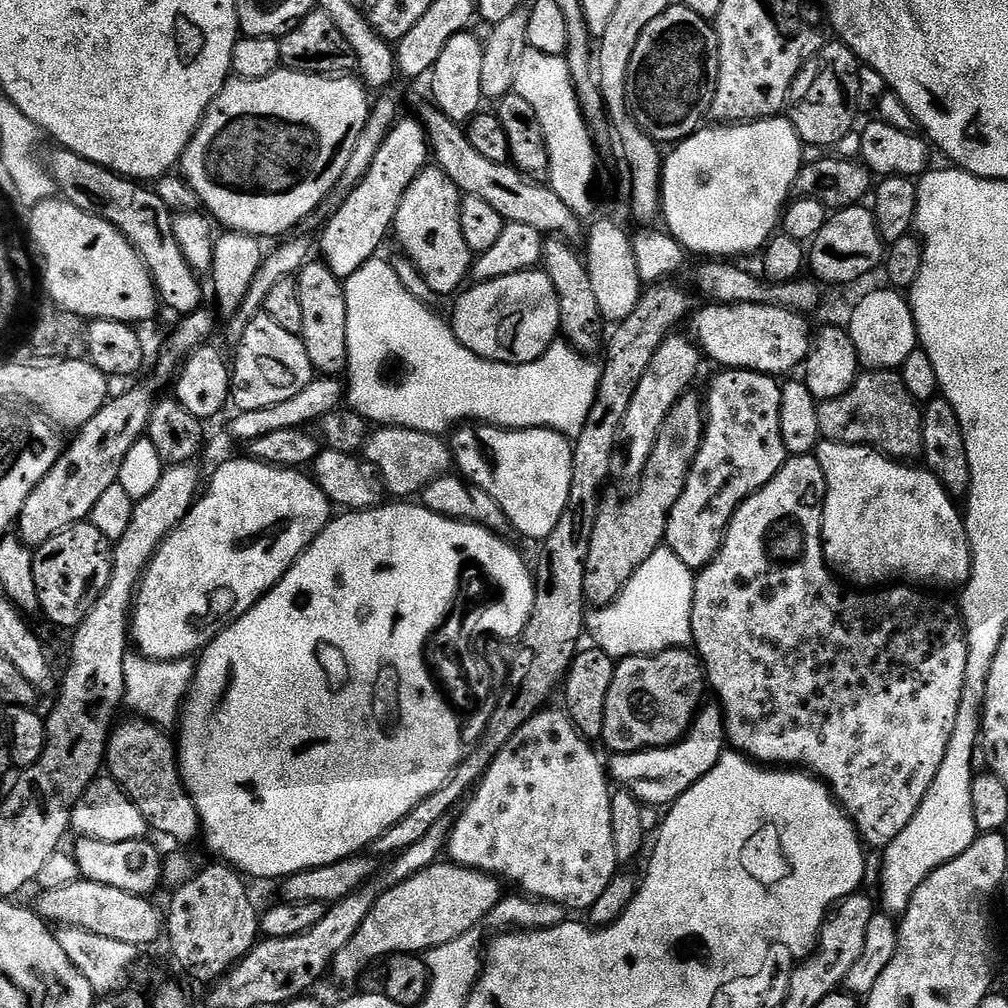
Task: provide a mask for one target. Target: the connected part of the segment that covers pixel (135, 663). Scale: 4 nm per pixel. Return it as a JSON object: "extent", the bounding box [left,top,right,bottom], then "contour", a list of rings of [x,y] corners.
{"extent":[124,654,196,730],"contour":[[[130,654],[124,663],[126,690],[124,704],[129,713],[141,720],[148,720],[159,728],[172,730],[181,723],[182,709],[192,688],[192,678],[196,674],[196,664],[191,659],[150,660],[141,654]]]}

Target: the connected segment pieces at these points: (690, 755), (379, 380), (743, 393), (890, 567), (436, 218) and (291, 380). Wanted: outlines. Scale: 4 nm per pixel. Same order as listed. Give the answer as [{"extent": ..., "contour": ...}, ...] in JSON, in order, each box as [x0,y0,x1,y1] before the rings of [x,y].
[{"extent":[610,702,726,806],"contour":[[[708,702],[696,713],[695,720],[688,727],[688,732],[676,744],[669,748],[644,748],[640,752],[617,752],[610,760],[610,776],[616,780],[623,791],[634,794],[641,805],[664,804],[670,806],[694,782],[702,782],[714,766],[724,757],[726,751],[726,737],[724,734],[724,710],[719,703]]]},{"extent":[343,258,601,438],"contour":[[[373,258],[362,266],[362,270],[355,272],[350,279],[343,281],[344,293],[346,294],[346,342],[348,343],[348,366],[346,369],[346,404],[351,411],[359,416],[365,416],[368,421],[376,426],[395,426],[397,428],[413,428],[419,432],[430,432],[433,434],[448,434],[457,426],[465,422],[483,422],[488,426],[498,428],[552,428],[556,432],[561,432],[563,436],[575,438],[582,430],[590,410],[594,406],[594,398],[598,394],[600,385],[601,365],[596,364],[595,359],[589,358],[583,352],[577,352],[571,344],[567,342],[557,342],[552,344],[542,358],[538,358],[529,364],[499,364],[493,360],[484,360],[478,354],[466,350],[462,342],[453,334],[447,319],[439,320],[432,313],[432,310],[425,304],[418,302],[402,282],[398,282],[398,274],[394,274],[391,263],[387,259]]]},{"extent":[664,370,789,570],"contour":[[[720,370],[717,376],[713,378],[712,385],[708,388],[708,396],[706,392],[706,419],[704,421],[704,437],[702,438],[702,446],[698,450],[698,454],[694,458],[694,462],[690,466],[690,474],[686,478],[686,486],[682,490],[682,494],[678,498],[678,502],[674,502],[674,510],[670,510],[670,518],[666,526],[666,534],[664,535],[664,544],[669,550],[677,556],[686,567],[693,570],[705,568],[713,558],[720,552],[720,547],[724,544],[724,534],[728,530],[728,523],[734,518],[734,514],[742,506],[742,502],[746,502],[758,490],[762,490],[762,486],[766,486],[774,478],[774,474],[778,474],[778,470],[782,470],[785,460],[789,459],[786,446],[782,442],[782,426],[780,425],[780,407],[782,406],[782,394],[780,393],[782,384],[775,376],[767,376],[765,372],[745,372],[743,370]]]},{"extent":[814,442,972,590],"contour":[[[821,442],[816,445],[814,455],[826,478],[824,559],[837,577],[864,590],[889,582],[923,586],[928,590],[963,589],[972,573],[972,547],[968,544],[968,530],[964,527],[961,509],[960,512],[956,509],[957,501],[948,495],[936,475],[929,472],[927,467],[909,466],[859,444]]]},{"extent":[392,166,474,298],"contour":[[[429,166],[421,170],[418,178],[410,182],[406,194],[402,194],[396,221],[392,224],[394,240],[396,236],[404,247],[401,248],[403,255],[412,260],[422,278],[426,278],[426,286],[440,298],[451,297],[465,287],[474,263],[474,254],[462,238],[461,199],[460,189],[450,182],[448,175],[438,167]]]},{"extent":[230,314,314,413],"contour":[[[263,314],[254,318],[250,326],[242,334],[235,345],[236,361],[230,364],[232,373],[231,403],[236,404],[237,413],[250,410],[262,410],[266,406],[278,406],[278,402],[286,402],[306,390],[308,383],[314,378],[310,354],[306,354],[306,346],[299,336],[282,330],[282,326],[274,323],[274,318]]]}]

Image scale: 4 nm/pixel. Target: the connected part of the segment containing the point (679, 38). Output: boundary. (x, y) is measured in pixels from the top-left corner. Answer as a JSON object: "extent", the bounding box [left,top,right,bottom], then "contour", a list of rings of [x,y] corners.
{"extent":[626,2,720,146],"contour":[[[678,2],[673,3],[672,7],[658,14],[658,18],[654,18],[654,22],[646,26],[646,30],[642,30],[642,38],[638,38],[638,46],[634,46],[634,54],[626,70],[628,109],[632,111],[632,117],[650,139],[661,146],[675,146],[680,141],[687,140],[705,123],[716,97],[719,73],[720,47],[716,41],[715,27],[709,21],[698,18],[698,14],[686,10],[686,6]]]}

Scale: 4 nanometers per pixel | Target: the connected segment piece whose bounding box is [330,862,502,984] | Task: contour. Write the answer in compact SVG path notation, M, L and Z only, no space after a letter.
M437 862L426 870L406 878L394 890L386 890L366 914L366 922L358 926L358 934L338 950L330 969L340 984L352 984L376 959L393 956L395 952L426 954L431 948L446 946L454 938L479 929L502 899L501 881L486 872L464 868L461 864Z

